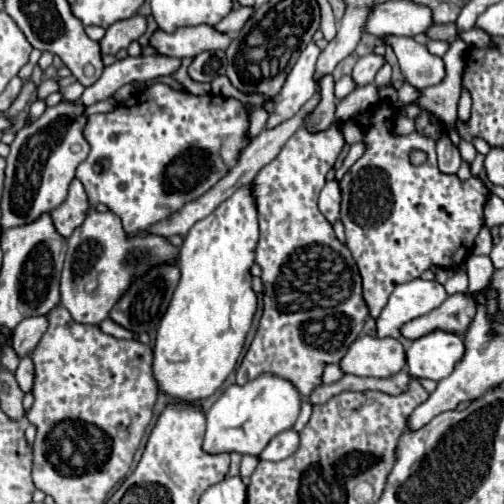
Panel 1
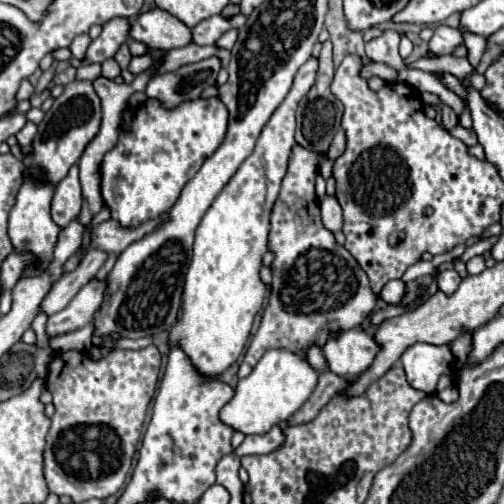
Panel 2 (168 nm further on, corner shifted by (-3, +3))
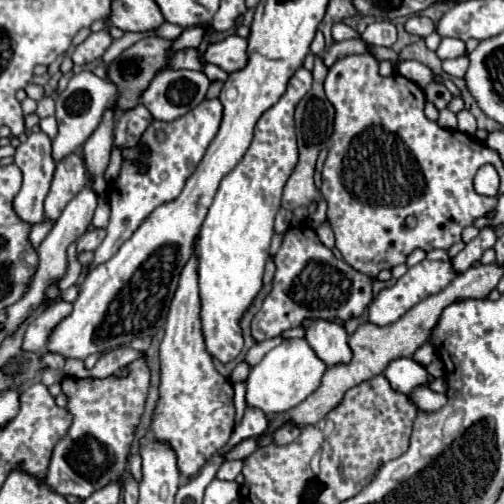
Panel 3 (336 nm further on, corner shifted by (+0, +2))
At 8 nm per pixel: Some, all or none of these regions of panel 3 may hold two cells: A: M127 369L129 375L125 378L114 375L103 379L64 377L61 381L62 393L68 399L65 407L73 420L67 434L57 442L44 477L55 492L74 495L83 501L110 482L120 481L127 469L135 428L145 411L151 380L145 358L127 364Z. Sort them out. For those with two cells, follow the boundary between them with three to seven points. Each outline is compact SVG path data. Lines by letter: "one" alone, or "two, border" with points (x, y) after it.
A: one

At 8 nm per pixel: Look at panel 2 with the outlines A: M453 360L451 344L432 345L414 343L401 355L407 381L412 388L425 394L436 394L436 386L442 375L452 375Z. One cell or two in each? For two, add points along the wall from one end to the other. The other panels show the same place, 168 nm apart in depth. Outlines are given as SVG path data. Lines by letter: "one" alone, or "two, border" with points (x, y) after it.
A: one

